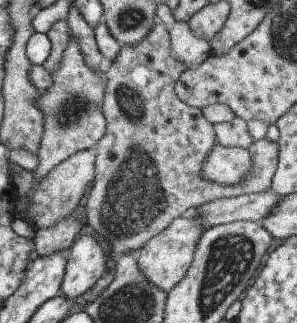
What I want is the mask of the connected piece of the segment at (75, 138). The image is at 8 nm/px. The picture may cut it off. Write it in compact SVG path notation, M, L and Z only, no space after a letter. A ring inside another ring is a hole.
M68 37L68 44L66 44L66 48L62 50L59 67L50 74L52 79L51 88L39 92L37 96L37 105L40 107L40 111L43 112L44 116L43 135L41 136L36 154L38 165L33 170L35 180L40 180L43 176L46 176L50 169L58 166L58 164L74 153L94 148L102 134L104 134L105 129L105 120L101 113L101 102L107 79L101 71L93 73L84 64L78 45L71 40L71 37Z

